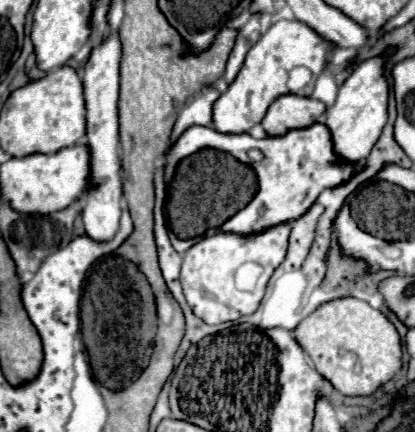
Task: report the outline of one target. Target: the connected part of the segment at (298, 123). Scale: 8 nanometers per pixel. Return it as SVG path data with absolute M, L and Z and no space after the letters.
M282 95L268 107L266 117L262 119L262 127L268 137L280 137L292 129L304 129L314 125L324 111L326 105L318 99Z

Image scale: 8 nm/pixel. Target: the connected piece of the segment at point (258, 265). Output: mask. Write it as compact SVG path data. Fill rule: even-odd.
M278 223L262 233L216 233L212 237L202 237L192 245L184 253L180 283L194 315L204 319L208 325L252 315L264 297L268 279L286 257L288 235L290 223Z

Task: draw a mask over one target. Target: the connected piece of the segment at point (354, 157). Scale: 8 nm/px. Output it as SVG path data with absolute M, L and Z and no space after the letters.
M386 55L370 57L358 63L358 67L348 75L338 91L338 99L332 107L328 107L326 127L332 133L334 151L344 161L364 161L378 141L386 121L388 121L388 81L384 77Z

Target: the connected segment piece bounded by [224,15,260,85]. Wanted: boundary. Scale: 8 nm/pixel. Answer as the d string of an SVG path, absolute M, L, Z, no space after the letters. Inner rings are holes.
M252 15L250 21L244 25L244 29L238 31L236 45L234 45L232 53L230 53L230 59L228 59L228 65L226 65L226 73L224 73L224 79L226 79L228 85L236 79L236 75L238 75L242 63L244 63L244 57L246 57L248 49L258 39L260 39L260 15Z

